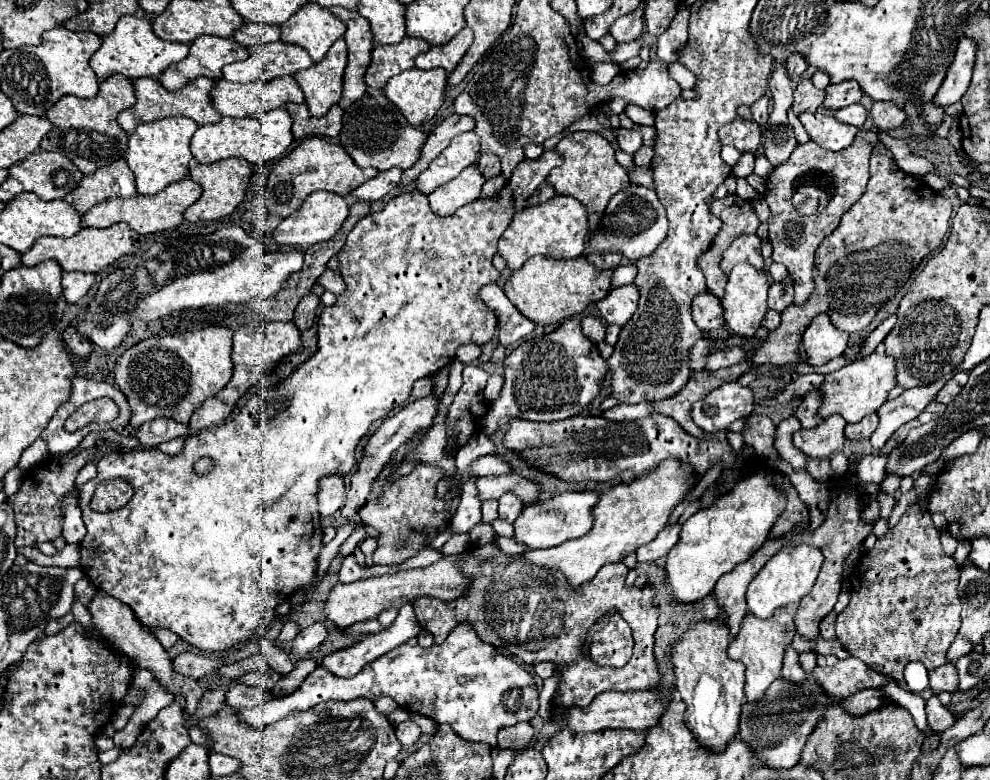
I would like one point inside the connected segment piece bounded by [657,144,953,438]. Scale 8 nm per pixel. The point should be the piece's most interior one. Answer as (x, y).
(899, 220)

